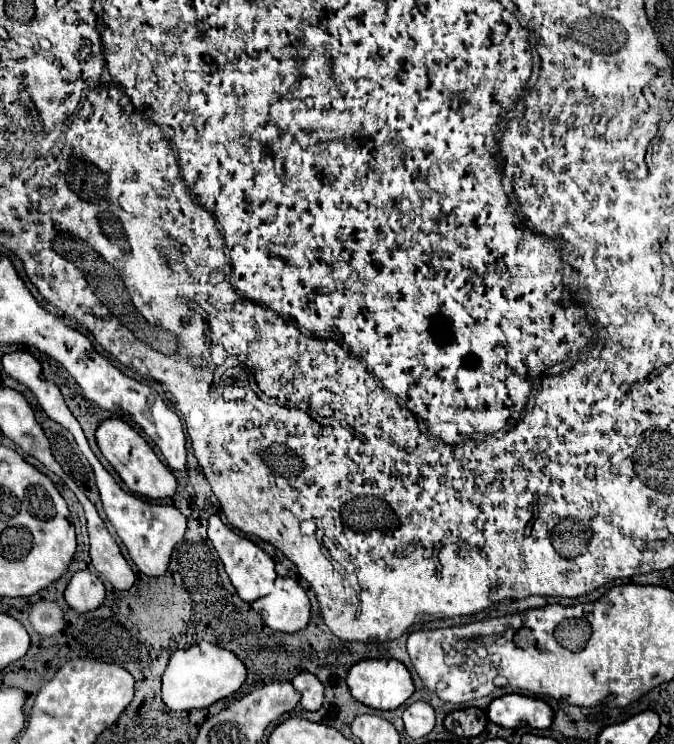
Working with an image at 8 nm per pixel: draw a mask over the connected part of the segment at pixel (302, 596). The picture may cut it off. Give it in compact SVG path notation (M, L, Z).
M276 577L276 591L252 603L264 623L282 633L296 633L310 623L310 599L292 577Z

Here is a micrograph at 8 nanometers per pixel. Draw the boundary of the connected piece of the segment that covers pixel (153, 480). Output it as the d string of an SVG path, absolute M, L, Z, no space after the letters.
M122 419L102 421L96 431L96 441L106 461L114 467L114 471L120 475L120 479L132 493L148 497L148 499L166 499L174 495L176 479L172 471L156 457L156 453L150 449L144 437L136 433L128 423L124 423Z

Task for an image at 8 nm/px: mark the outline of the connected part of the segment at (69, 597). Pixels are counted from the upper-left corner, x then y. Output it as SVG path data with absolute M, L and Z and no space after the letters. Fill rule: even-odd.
M76 571L70 579L64 599L76 613L90 613L104 603L106 589L102 581L90 571Z

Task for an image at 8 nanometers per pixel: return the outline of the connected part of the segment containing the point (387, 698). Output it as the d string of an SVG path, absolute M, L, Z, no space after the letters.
M364 659L360 663L354 663L354 667L348 671L346 683L356 701L382 711L400 707L414 693L412 677L404 663L400 663L398 659Z

